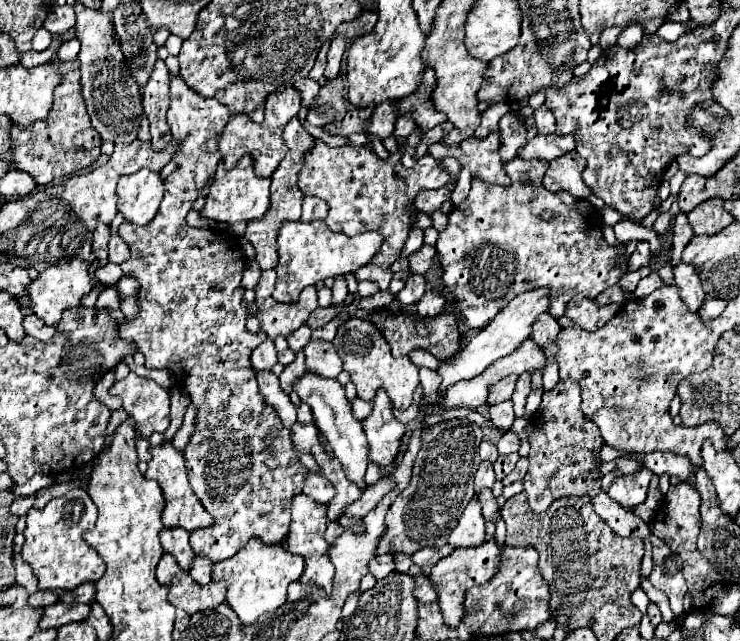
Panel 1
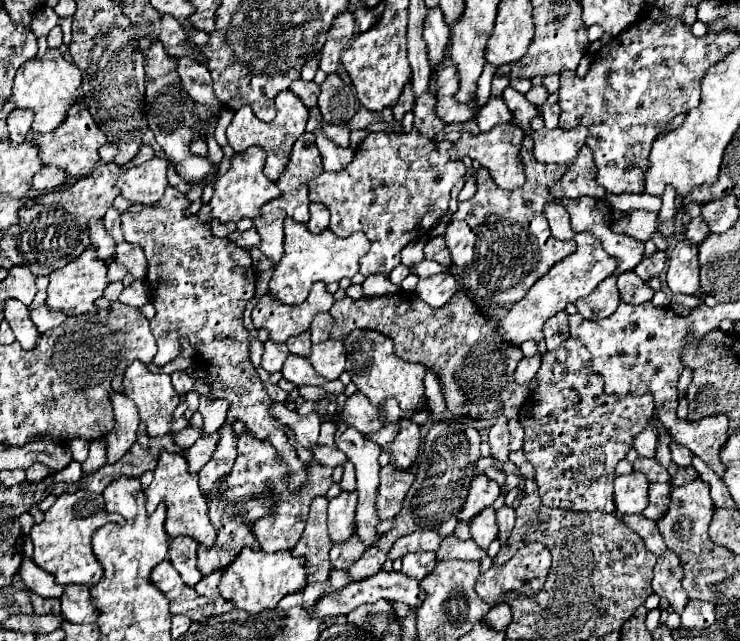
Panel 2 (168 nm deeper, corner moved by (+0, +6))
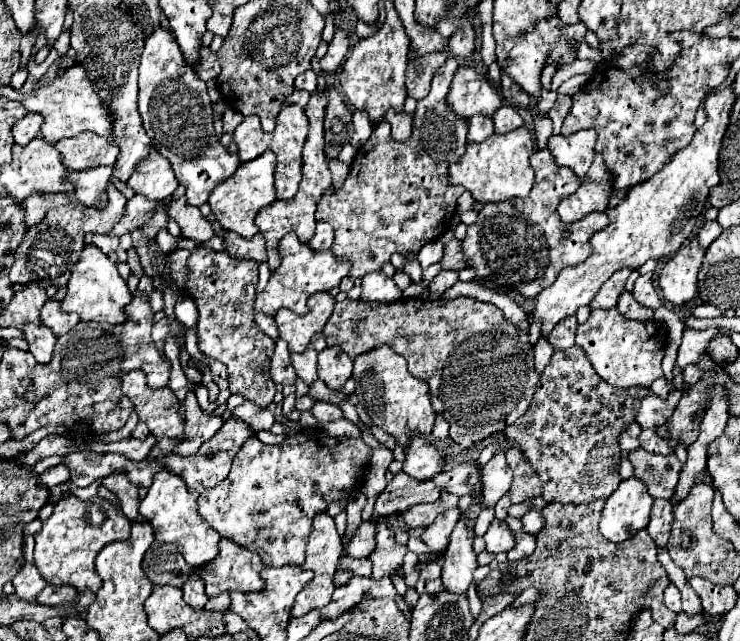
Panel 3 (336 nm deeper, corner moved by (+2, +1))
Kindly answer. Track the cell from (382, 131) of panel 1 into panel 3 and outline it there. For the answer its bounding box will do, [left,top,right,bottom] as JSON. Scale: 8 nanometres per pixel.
[407,53,447,99]

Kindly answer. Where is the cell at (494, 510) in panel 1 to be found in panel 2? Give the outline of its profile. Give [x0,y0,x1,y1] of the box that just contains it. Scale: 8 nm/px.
[497,506,515,544]

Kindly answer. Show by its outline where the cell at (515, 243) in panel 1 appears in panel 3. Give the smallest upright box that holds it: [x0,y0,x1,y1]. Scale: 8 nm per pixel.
[463,149,609,297]

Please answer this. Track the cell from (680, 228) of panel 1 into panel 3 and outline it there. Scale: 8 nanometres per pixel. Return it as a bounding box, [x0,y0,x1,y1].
[697,221,723,249]

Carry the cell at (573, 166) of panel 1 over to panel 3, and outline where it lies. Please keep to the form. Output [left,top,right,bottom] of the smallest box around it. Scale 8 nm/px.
[557,153,613,225]

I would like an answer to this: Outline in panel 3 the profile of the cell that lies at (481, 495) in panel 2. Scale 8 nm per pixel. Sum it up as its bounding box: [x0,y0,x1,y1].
[443,515,477,595]

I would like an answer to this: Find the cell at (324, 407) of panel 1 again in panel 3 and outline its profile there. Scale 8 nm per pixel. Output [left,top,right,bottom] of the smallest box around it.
[369,517,407,579]

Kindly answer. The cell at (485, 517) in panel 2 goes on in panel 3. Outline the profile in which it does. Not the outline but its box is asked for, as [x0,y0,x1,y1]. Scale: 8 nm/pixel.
[485,519,515,553]

